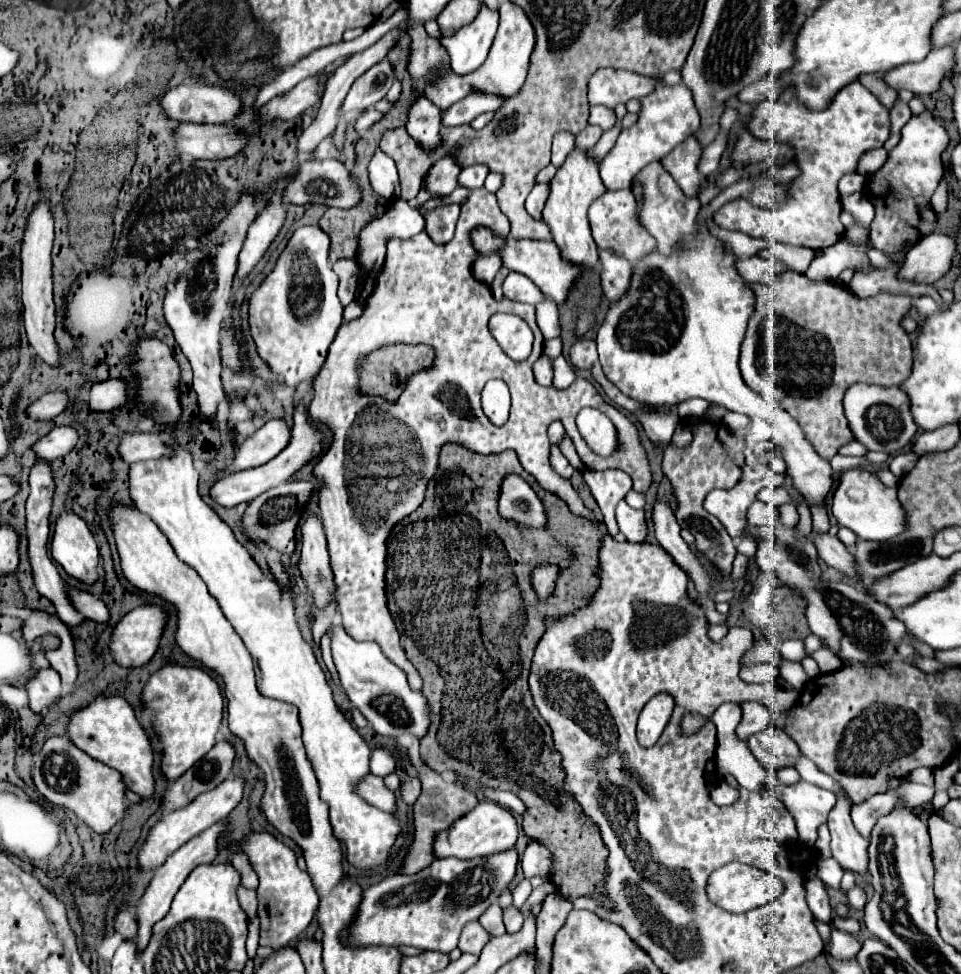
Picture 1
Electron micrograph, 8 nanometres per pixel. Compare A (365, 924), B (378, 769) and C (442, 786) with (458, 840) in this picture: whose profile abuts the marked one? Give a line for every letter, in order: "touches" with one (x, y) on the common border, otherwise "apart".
A: touches (474, 858)
B: apart
C: touches (448, 827)

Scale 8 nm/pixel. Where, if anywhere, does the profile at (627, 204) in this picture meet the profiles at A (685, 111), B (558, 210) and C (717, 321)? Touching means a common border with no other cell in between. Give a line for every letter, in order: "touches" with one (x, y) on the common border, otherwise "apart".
A: touches (626, 189)
B: touches (589, 221)
C: touches (643, 255)

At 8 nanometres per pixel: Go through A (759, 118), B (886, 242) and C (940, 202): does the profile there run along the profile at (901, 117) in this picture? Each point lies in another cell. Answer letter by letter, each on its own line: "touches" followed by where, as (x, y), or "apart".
A: touches (889, 128)
B: touches (901, 134)
C: apart

